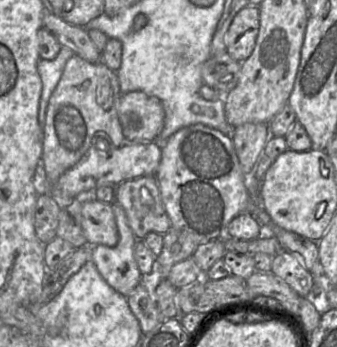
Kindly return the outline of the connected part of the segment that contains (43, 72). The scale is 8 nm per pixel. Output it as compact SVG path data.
M62 46L58 55L52 60L39 59L37 70L42 81L42 92L39 101L38 122L44 127L46 121L46 110L49 98L56 88L67 60L74 52L66 46Z

